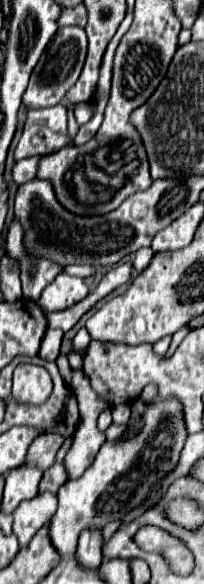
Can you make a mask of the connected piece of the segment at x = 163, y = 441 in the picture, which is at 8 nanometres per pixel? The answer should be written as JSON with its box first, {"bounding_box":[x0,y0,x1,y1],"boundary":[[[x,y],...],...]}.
{"bounding_box":[49,400,187,556],"boundary":[[[175,400],[155,402],[147,406],[143,418],[143,430],[137,436],[105,442],[89,470],[81,478],[69,480],[57,490],[59,506],[51,518],[49,538],[61,556],[75,554],[77,538],[87,526],[103,528],[107,522],[125,518],[143,502],[151,492],[151,486],[179,462],[179,454],[187,438],[181,404]]]}

